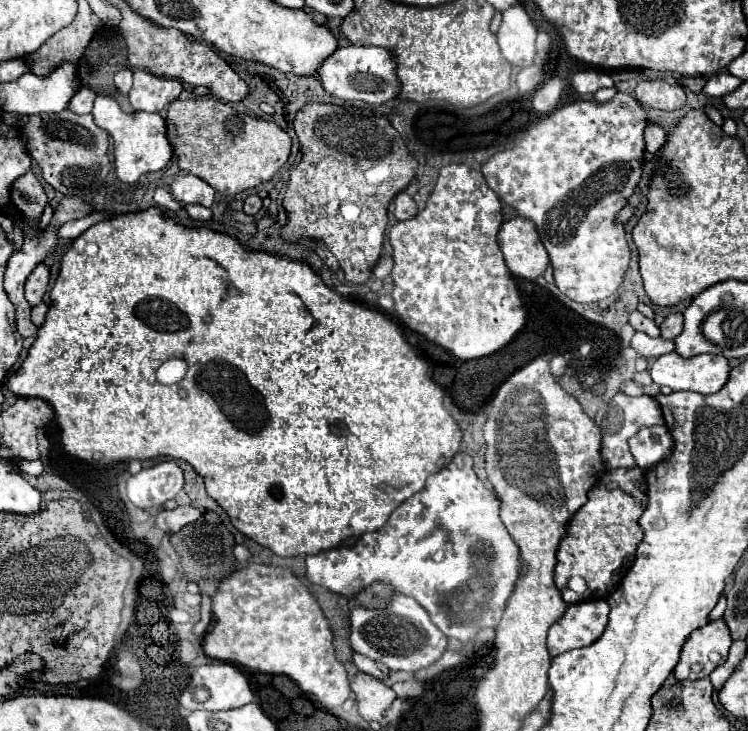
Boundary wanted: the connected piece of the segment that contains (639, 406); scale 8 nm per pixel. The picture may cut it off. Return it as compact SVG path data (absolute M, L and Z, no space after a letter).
M616 393L610 403L608 403L608 411L606 411L606 417L602 419L602 425L600 425L600 433L602 433L602 461L606 465L608 471L612 469L634 469L638 467L634 463L634 457L630 455L630 449L628 449L628 439L634 437L642 427L656 427L656 425L664 425L664 419L662 419L662 409L658 407L658 401L654 397L648 397L648 395L642 395L642 397L628 397L624 393Z

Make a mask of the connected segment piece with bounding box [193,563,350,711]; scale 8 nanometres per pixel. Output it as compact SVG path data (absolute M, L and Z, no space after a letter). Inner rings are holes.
M250 563L246 569L232 573L230 577L220 581L218 593L212 597L212 613L216 623L214 629L206 633L202 647L206 655L214 659L206 656L204 652L201 653L193 661L195 669L222 659L222 661L232 661L246 669L254 669L270 675L288 675L298 683L298 687L305 695L312 697L312 702L317 709L320 707L326 711L342 707L342 703L350 697L350 681L346 677L344 665L338 663L334 657L332 631L328 627L328 621L320 611L316 599L310 595L310 591L288 569ZM266 589L268 589L268 605L266 605L268 609L266 607L262 609L262 595L266 595Z

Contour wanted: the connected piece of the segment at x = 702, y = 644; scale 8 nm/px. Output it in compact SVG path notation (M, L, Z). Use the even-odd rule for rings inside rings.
M724 619L710 621L706 627L694 631L686 641L686 645L682 647L680 663L674 669L676 679L682 681L708 677L718 665L726 661L730 645L732 637ZM692 665L702 665L702 669L694 671Z

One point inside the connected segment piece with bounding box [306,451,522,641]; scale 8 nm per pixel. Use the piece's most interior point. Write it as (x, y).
(434, 545)

